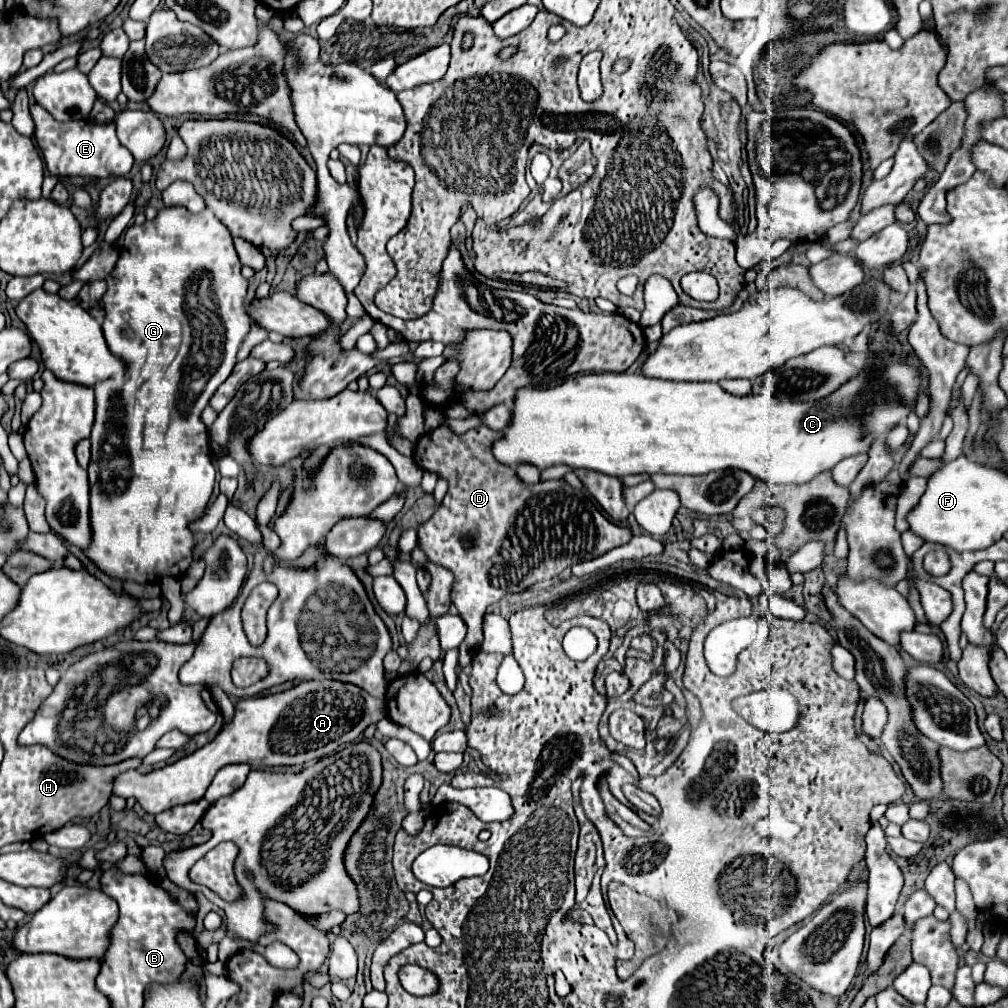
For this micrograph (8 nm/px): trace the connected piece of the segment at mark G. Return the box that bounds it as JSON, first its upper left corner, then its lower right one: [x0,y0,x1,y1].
[86,209,250,583]

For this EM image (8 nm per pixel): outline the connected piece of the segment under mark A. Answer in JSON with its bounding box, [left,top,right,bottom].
[114,681,386,815]

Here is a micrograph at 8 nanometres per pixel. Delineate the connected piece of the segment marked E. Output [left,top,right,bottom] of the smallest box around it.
[30,105,134,179]

